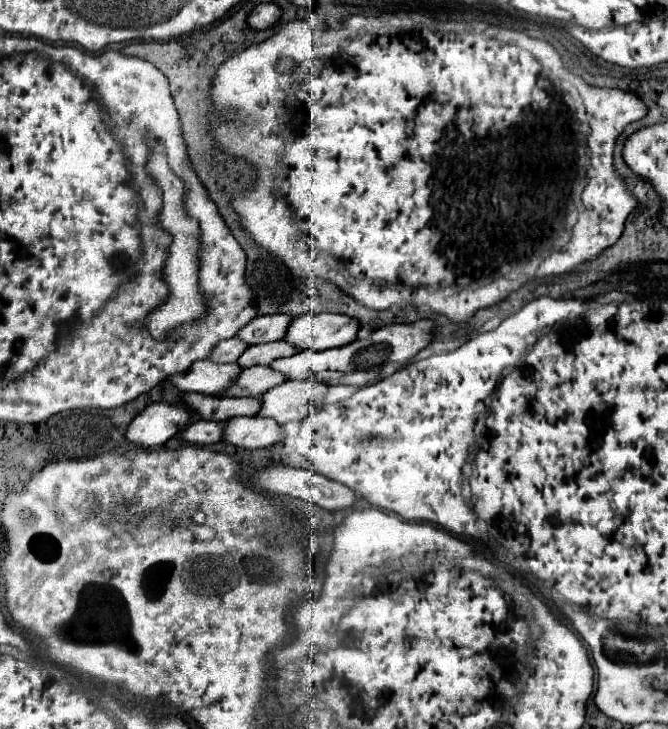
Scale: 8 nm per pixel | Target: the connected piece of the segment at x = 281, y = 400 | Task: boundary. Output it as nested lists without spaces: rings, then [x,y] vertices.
[[[287,380],[261,396],[259,416],[287,424],[291,420],[303,420],[329,390],[323,382],[313,380]]]

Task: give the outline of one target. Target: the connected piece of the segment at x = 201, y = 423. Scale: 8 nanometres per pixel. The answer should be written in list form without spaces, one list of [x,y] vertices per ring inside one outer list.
[[[197,420],[193,424],[189,424],[183,430],[183,440],[189,444],[201,444],[201,446],[209,446],[215,442],[223,440],[225,434],[225,424],[227,422],[213,422],[213,420]]]

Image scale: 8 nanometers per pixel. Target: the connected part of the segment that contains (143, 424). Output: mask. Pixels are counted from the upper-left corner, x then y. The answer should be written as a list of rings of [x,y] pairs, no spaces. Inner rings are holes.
[[[153,402],[133,418],[125,436],[129,442],[143,448],[163,446],[189,422],[189,418],[191,412],[183,406],[169,402]]]

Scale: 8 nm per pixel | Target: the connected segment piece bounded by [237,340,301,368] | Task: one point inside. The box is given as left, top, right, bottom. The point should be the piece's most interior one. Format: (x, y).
(262, 353)

